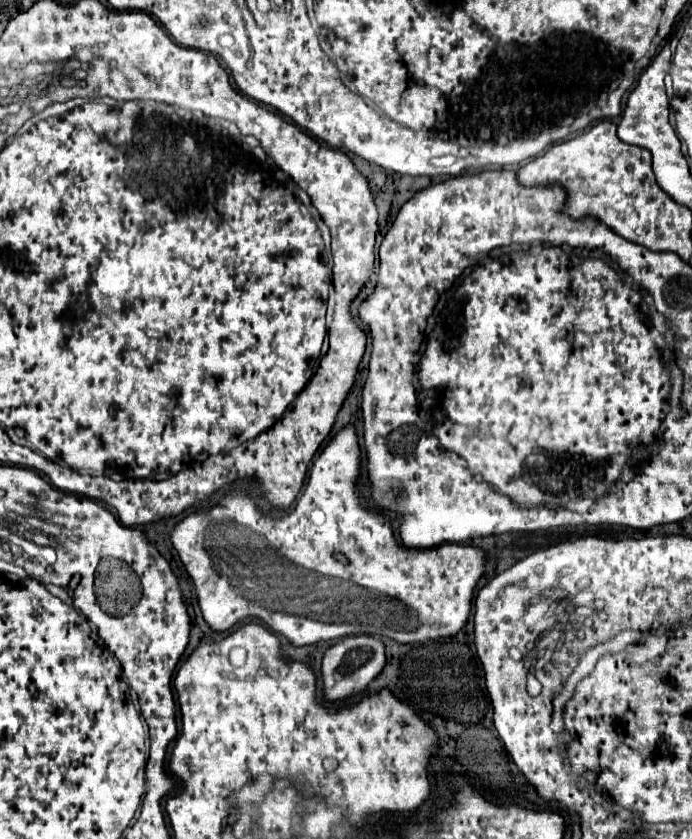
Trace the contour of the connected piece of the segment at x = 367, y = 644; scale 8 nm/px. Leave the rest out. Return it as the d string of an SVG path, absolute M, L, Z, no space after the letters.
M347 636L333 644L321 664L321 674L323 674L323 692L329 700L343 700L347 696L353 696L361 690L367 688L367 684L383 670L385 666L385 644L375 638L375 636Z

